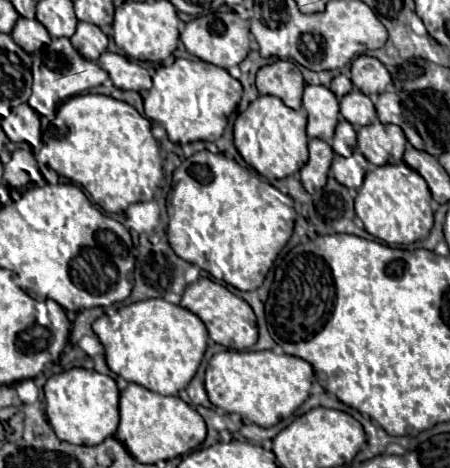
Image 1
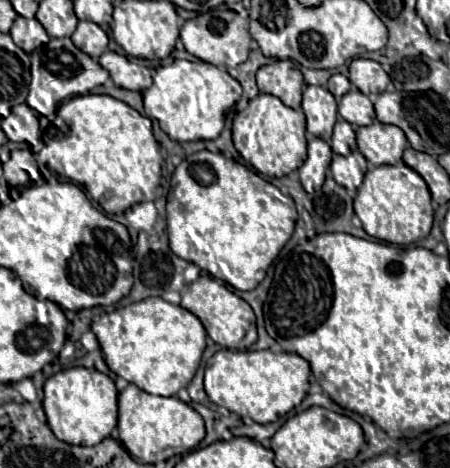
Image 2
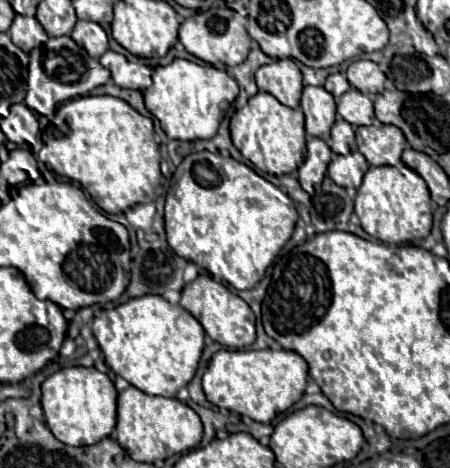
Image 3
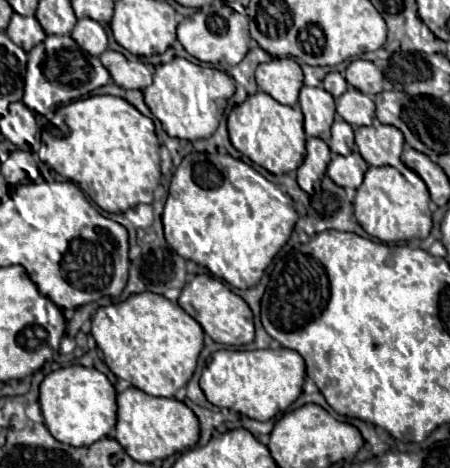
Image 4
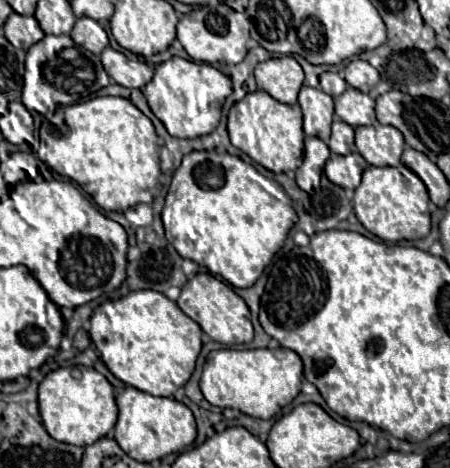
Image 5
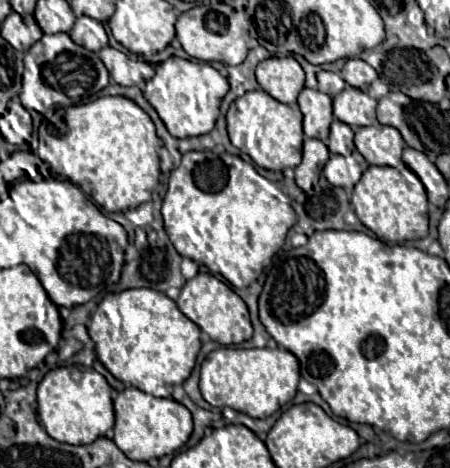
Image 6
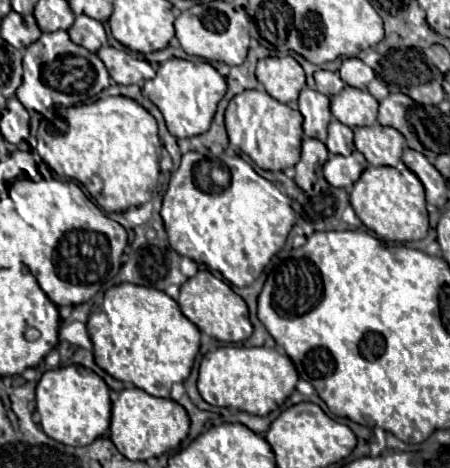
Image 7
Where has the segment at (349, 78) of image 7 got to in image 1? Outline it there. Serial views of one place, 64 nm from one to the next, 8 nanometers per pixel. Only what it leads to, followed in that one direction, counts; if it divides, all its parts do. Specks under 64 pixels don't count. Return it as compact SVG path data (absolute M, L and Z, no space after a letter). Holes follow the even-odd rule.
M358 56L350 68L352 84L362 90L366 96L380 94L392 82L384 64L372 56Z

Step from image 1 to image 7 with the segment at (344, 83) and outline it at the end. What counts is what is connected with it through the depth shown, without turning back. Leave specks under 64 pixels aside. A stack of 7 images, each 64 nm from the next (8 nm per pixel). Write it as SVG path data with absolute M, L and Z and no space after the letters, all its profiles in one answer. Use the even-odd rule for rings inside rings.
M318 70L318 72L314 72L314 80L316 80L316 90L322 92L322 94L326 94L326 96L338 94L344 88L344 82L340 80L338 72Z

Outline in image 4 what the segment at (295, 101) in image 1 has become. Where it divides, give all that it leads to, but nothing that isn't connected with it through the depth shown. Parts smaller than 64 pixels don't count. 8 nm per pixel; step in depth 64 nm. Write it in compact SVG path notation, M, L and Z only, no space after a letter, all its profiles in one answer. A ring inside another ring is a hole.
M274 58L256 68L258 88L286 106L294 106L298 102L302 80L302 68L294 58Z

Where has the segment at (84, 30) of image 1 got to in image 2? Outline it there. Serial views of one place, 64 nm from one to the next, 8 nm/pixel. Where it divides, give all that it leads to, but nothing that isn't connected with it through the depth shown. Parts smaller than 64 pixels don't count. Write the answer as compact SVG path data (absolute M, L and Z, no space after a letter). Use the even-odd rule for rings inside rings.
M78 22L70 38L82 52L88 52L88 56L92 56L94 60L98 60L100 54L104 54L108 48L106 32L94 22Z

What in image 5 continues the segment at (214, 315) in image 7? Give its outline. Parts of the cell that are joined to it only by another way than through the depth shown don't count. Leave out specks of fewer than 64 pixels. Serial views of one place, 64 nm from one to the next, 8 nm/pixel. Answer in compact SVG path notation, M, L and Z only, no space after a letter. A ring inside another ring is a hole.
M196 274L192 280L188 280L182 286L182 294L176 300L180 310L190 316L212 340L226 344L226 346L236 346L250 342L254 338L254 328L250 322L250 310L246 302L222 280L214 278L212 274Z

